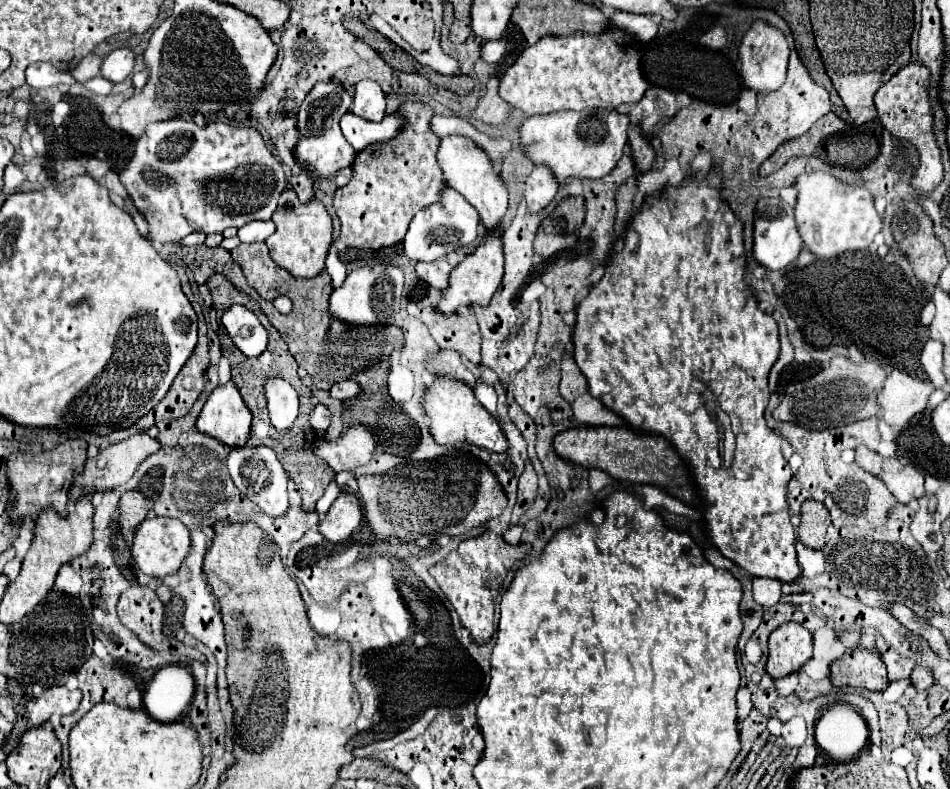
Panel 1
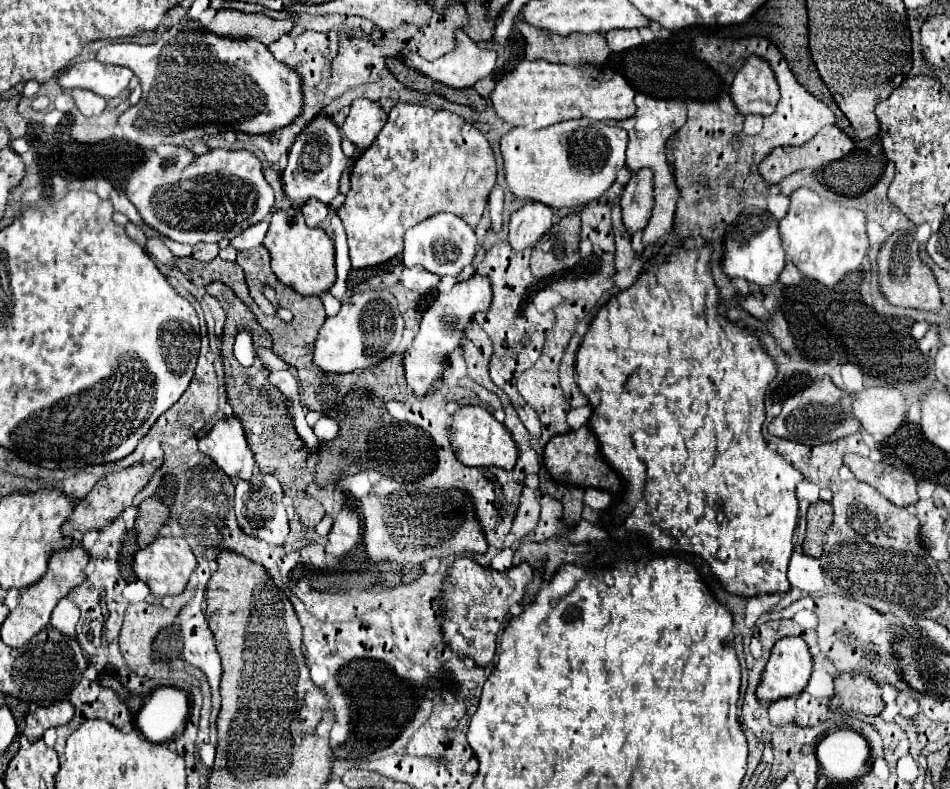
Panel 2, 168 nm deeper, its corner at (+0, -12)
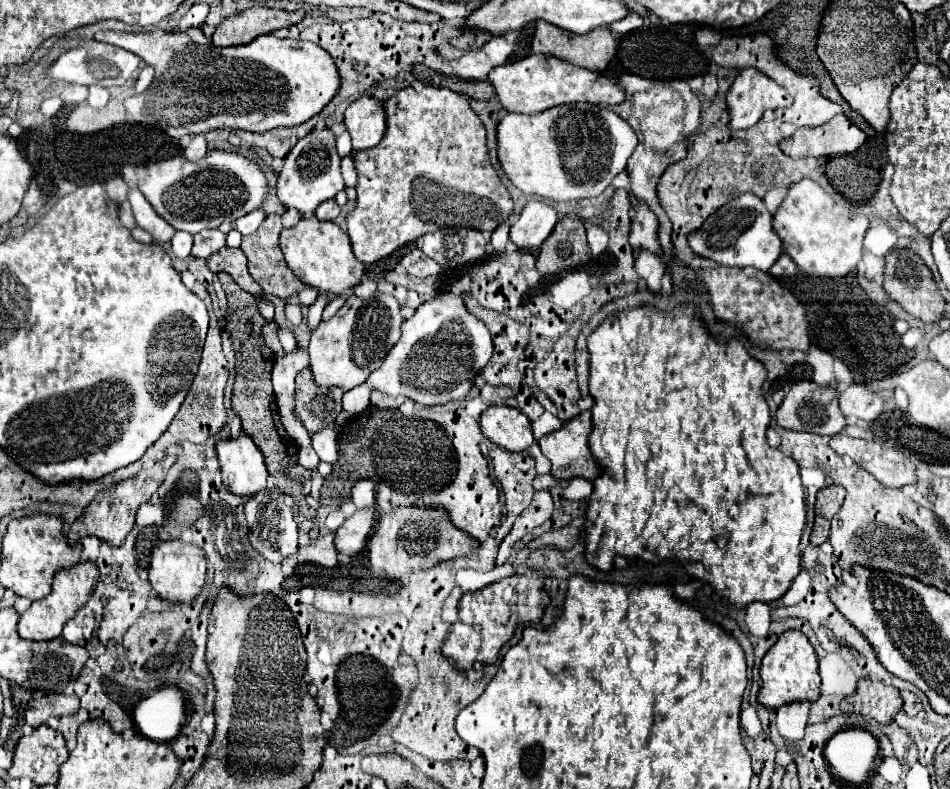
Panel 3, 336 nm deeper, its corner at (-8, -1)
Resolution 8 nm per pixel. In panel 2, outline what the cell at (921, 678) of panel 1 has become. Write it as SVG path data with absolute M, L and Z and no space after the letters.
M900 693L898 695L898 703L900 703L900 715L904 717L912 717L918 713L918 701L910 695L910 693Z

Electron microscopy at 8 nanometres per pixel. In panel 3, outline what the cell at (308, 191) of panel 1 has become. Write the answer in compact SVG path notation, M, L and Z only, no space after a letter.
M328 200L328 202L322 202L318 208L316 208L316 218L322 220L322 222L334 222L340 214L340 206L336 204L336 200Z

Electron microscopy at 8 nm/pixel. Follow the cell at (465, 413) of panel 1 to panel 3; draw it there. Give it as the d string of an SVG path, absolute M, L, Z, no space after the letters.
M488 406L480 418L480 426L488 440L510 452L524 452L534 442L532 424L518 408Z

